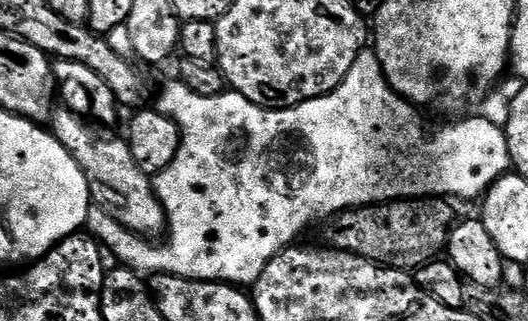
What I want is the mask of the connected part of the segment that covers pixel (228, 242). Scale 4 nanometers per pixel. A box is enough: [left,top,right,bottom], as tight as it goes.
[87,48,511,288]

